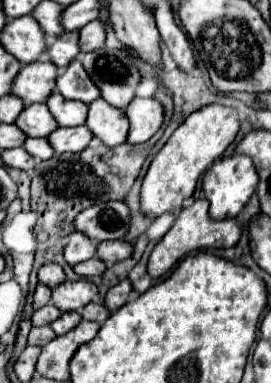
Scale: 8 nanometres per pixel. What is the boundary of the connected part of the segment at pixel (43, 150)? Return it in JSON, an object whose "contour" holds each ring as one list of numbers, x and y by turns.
{"contour":[[28,137,24,141,24,149,34,157,34,159,50,159,50,155,54,155,50,143,46,139,34,139,34,137]]}

